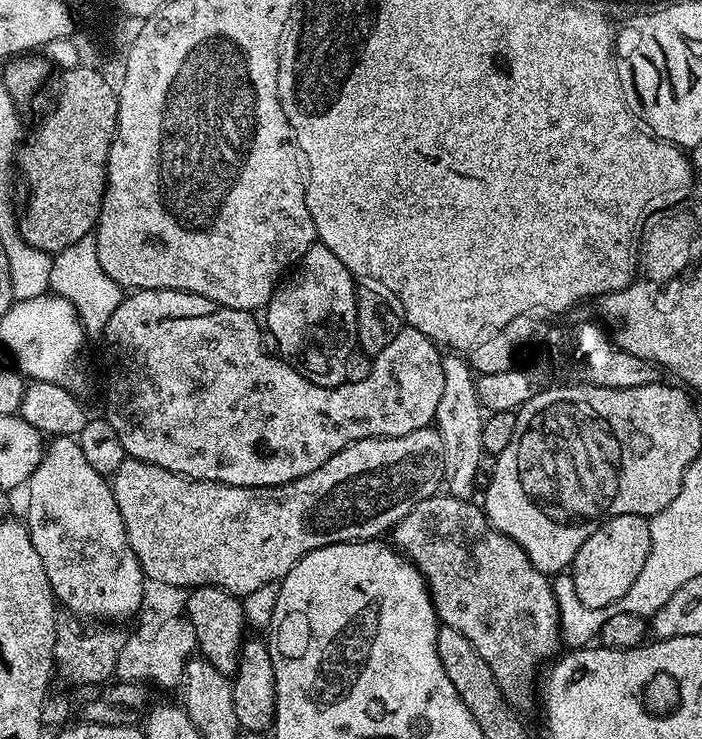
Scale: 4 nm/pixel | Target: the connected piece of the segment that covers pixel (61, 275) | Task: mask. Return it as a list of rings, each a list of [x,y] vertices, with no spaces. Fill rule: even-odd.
[[[88,234],[74,242],[73,245],[55,253],[50,272],[50,290],[57,296],[69,301],[79,314],[80,324],[87,335],[99,337],[110,320],[110,314],[118,308],[124,297],[120,284],[102,269],[98,259],[95,235]]]

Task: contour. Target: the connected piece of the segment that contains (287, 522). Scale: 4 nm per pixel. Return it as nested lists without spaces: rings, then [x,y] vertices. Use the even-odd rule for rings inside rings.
[[[429,426],[401,436],[362,438],[358,442],[338,450],[338,454],[334,454],[334,458],[326,458],[326,462],[322,462],[322,466],[318,466],[318,470],[310,470],[310,474],[278,486],[247,488],[246,486],[220,484],[217,480],[192,480],[188,476],[174,474],[162,466],[154,466],[150,462],[131,458],[125,458],[122,466],[118,466],[118,470],[111,477],[110,483],[114,502],[118,502],[118,514],[122,514],[122,522],[126,526],[126,538],[130,542],[130,550],[134,550],[147,579],[166,582],[167,585],[178,586],[185,590],[214,586],[226,590],[231,596],[243,598],[249,596],[254,590],[258,590],[258,586],[276,584],[283,580],[284,576],[290,574],[292,567],[307,552],[313,552],[322,546],[330,546],[331,544],[351,544],[358,540],[374,540],[383,537],[383,532],[385,531],[385,535],[389,530],[395,528],[398,521],[406,518],[406,514],[410,514],[410,510],[414,510],[414,506],[418,506],[418,502],[437,495],[441,491],[443,470],[444,447],[442,446],[442,438],[435,427]]]

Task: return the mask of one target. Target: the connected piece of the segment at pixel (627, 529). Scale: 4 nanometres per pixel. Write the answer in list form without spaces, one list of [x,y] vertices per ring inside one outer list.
[[[622,514],[615,516],[598,526],[586,542],[578,550],[578,554],[573,558],[570,565],[570,579],[578,598],[585,608],[605,608],[611,604],[618,603],[622,594],[634,586],[634,578],[642,574],[642,566],[646,566],[646,558],[650,554],[650,526],[648,520],[638,514]]]

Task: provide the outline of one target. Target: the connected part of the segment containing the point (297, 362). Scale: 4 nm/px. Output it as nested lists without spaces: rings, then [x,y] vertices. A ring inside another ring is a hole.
[[[317,242],[310,246],[310,250],[306,250],[291,275],[268,299],[266,332],[271,343],[272,340],[276,343],[275,351],[291,368],[298,370],[298,374],[318,386],[337,388],[349,379],[347,364],[358,348],[357,287],[357,281],[350,270],[338,262],[338,257],[325,244]]]

